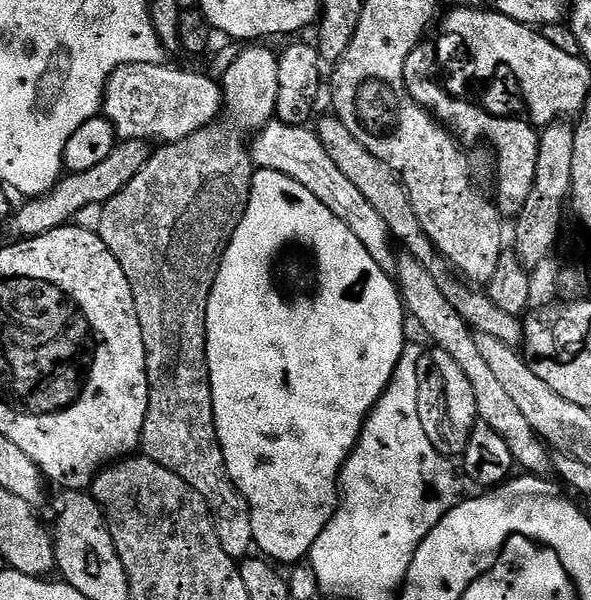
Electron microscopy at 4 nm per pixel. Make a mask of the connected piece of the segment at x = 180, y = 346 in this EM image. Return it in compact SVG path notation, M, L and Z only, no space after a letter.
M267 45L244 46L240 50L239 56L230 65L228 72L223 75L221 86L223 88L225 114L222 118L181 141L156 146L151 152L145 169L141 169L141 173L137 173L137 177L133 177L133 181L129 181L129 185L125 185L125 189L121 189L121 193L117 193L117 197L113 197L109 202L103 204L101 223L97 232L101 241L105 241L109 253L113 253L113 257L117 257L117 261L121 261L121 269L125 269L125 277L129 277L129 289L133 289L133 301L137 305L137 321L141 321L141 337L145 341L145 349L147 350L147 376L151 388L149 389L149 413L145 417L145 429L143 430L141 444L142 454L148 459L157 461L157 465L165 465L165 469L177 473L177 477L181 477L181 481L185 481L202 499L207 500L207 507L211 510L211 520L215 523L217 541L221 541L221 549L225 549L225 553L229 553L229 557L233 557L236 561L252 554L255 538L253 537L251 508L248 507L241 492L233 485L233 481L225 469L225 457L221 453L221 445L215 428L211 378L207 364L207 306L209 305L209 297L213 293L215 278L221 269L225 249L229 245L233 233L237 233L237 225L241 221L241 217L245 217L245 209L249 205L249 197L251 196L251 178L256 173L256 168L251 161L251 152L245 139L243 143L243 131L248 131L248 133L260 131L262 127L266 127L275 119L279 55L263 46Z

